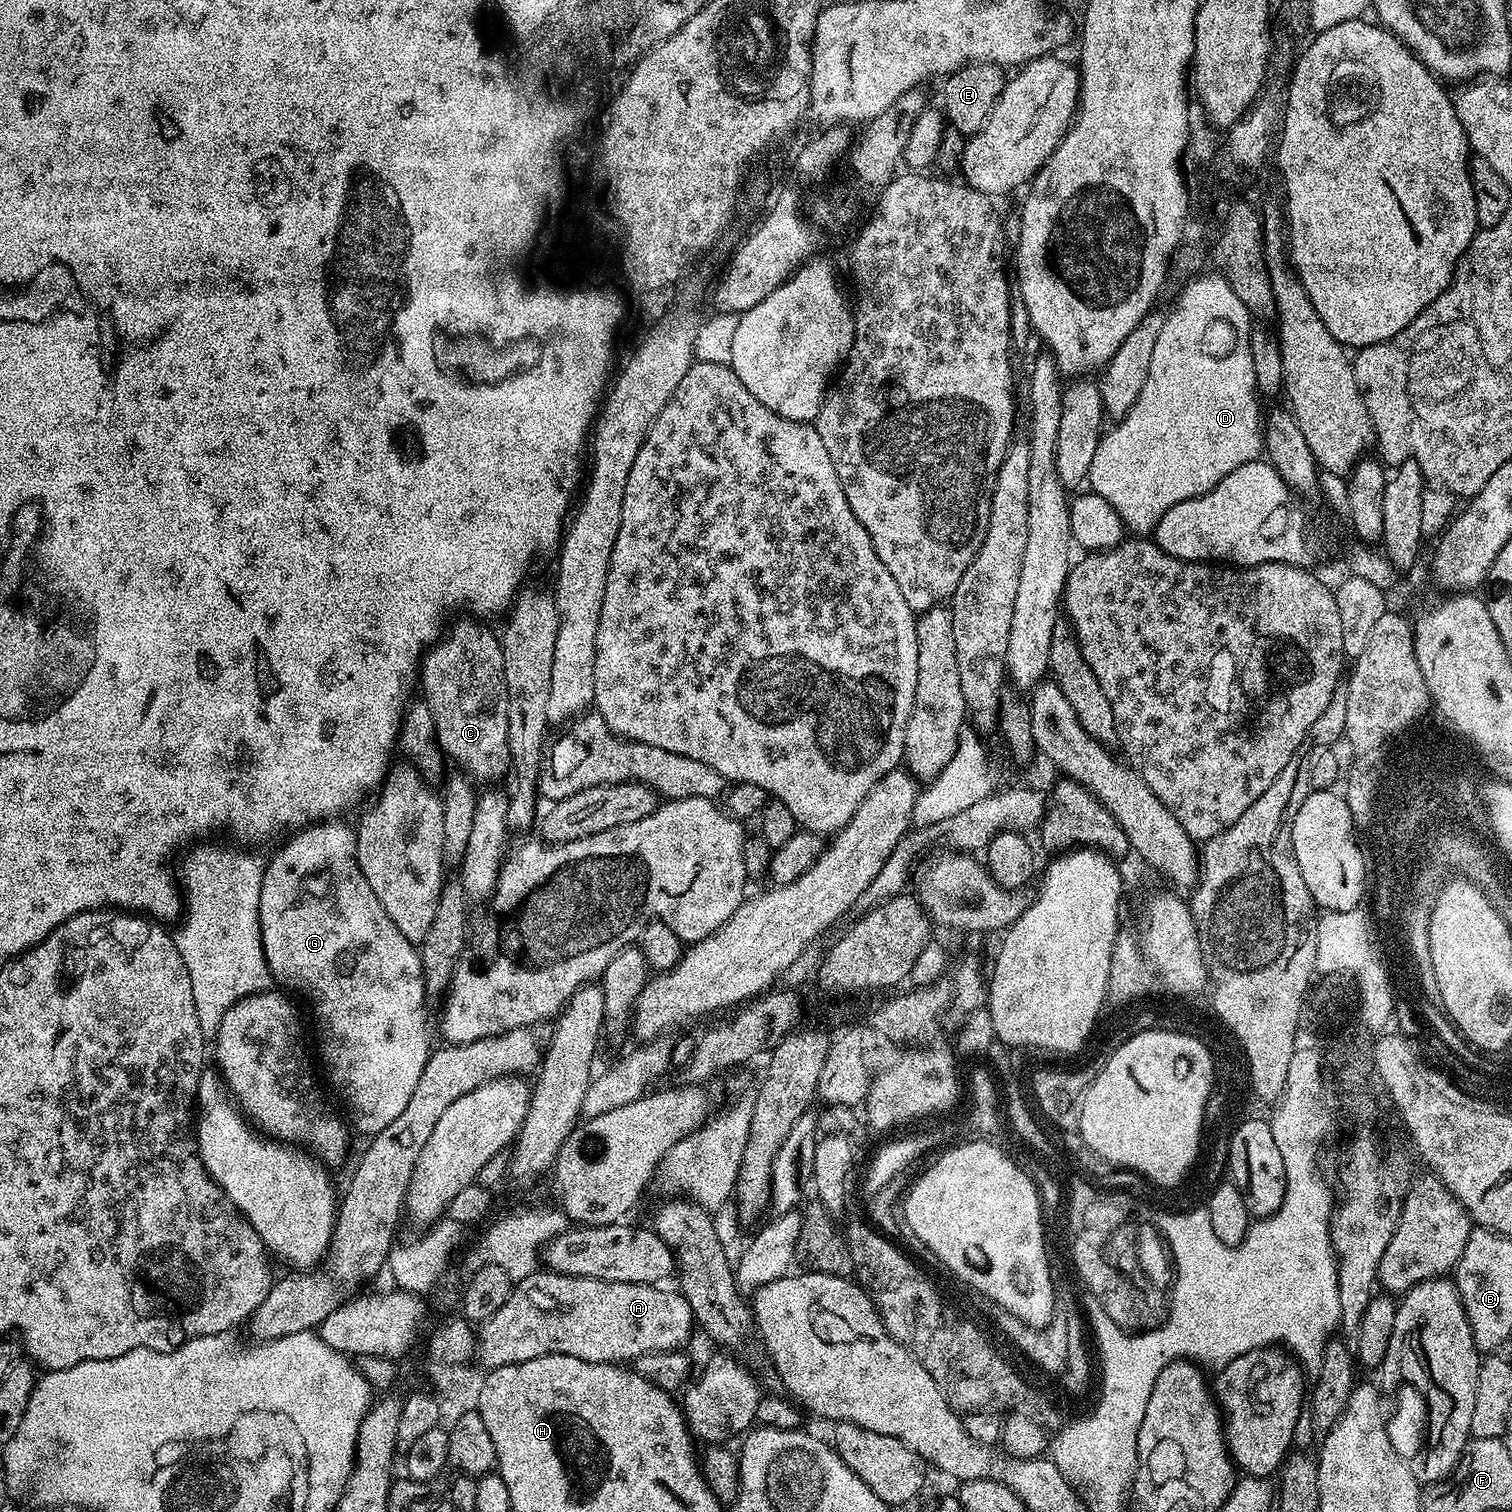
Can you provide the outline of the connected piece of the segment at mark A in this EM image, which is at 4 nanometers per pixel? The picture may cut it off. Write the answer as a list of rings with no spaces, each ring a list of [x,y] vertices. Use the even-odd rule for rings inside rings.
[[[537,1270],[515,1281],[510,1298],[506,1298],[502,1310],[479,1325],[474,1356],[477,1361],[480,1359],[479,1367],[484,1370],[521,1364],[546,1354],[566,1354],[599,1364],[620,1364],[632,1362],[636,1357],[650,1355],[651,1352],[683,1349],[683,1344],[692,1336],[692,1328],[692,1311],[679,1291],[667,1292],[664,1286],[655,1284],[606,1282],[598,1278],[560,1276],[556,1272]]]

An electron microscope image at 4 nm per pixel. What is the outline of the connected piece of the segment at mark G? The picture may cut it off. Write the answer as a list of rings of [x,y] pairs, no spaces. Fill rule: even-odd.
[[[333,818],[318,824],[309,824],[307,828],[293,831],[283,841],[285,844],[273,854],[272,860],[270,856],[270,859],[265,863],[264,877],[262,878],[262,898],[260,899],[260,937],[262,938],[262,950],[266,958],[269,977],[275,983],[277,980],[281,984],[277,985],[289,993],[301,992],[308,999],[309,1006],[312,1007],[312,1016],[316,1019],[317,1030],[320,1031],[320,1056],[324,1059],[329,1074],[332,1075],[333,1086],[340,1088],[341,1098],[353,1108],[353,1120],[350,1120],[351,1127],[355,1131],[357,1128],[364,1135],[364,1138],[371,1138],[382,1130],[386,1130],[386,1126],[390,1126],[390,1122],[394,1122],[394,1118],[398,1118],[398,1114],[402,1114],[402,1109],[410,1103],[410,1094],[414,1094],[414,1086],[418,1086],[418,1078],[422,1078],[422,1070],[430,1055],[428,1012],[424,1009],[426,995],[423,966],[417,945],[408,940],[406,934],[402,934],[402,930],[398,930],[398,926],[394,926],[390,914],[386,914],[386,910],[382,910],[382,902],[378,902],[374,890],[370,890],[370,882],[366,882],[360,869],[358,837],[351,827],[347,828],[346,825],[340,823],[344,822]]]

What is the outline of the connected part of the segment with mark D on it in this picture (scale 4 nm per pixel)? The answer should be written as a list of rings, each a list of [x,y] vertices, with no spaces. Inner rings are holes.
[[[1197,275],[1185,283],[1189,284],[1185,286],[1184,293],[1181,294],[1180,301],[1176,304],[1176,309],[1170,314],[1167,313],[1162,331],[1158,334],[1158,342],[1154,342],[1154,355],[1150,357],[1150,374],[1146,378],[1146,386],[1142,386],[1142,394],[1138,394],[1138,402],[1134,402],[1134,406],[1129,412],[1115,426],[1112,426],[1116,428],[1110,429],[1111,427],[1109,427],[1101,435],[1098,450],[1094,450],[1094,462],[1090,466],[1087,483],[1090,485],[1091,491],[1106,498],[1106,502],[1110,502],[1112,509],[1120,515],[1120,521],[1124,523],[1125,529],[1132,534],[1151,533],[1155,529],[1156,523],[1162,518],[1162,514],[1166,514],[1166,510],[1170,510],[1170,506],[1178,506],[1178,502],[1212,491],[1214,486],[1218,486],[1218,482],[1222,482],[1222,478],[1226,478],[1226,474],[1230,474],[1230,470],[1251,460],[1261,459],[1264,452],[1262,411],[1260,412],[1259,406],[1256,405],[1258,393],[1254,366],[1250,358],[1250,334],[1254,327],[1254,317],[1246,310],[1246,306],[1238,298],[1238,294],[1234,294],[1234,290],[1230,290],[1224,276],[1204,275]]]

